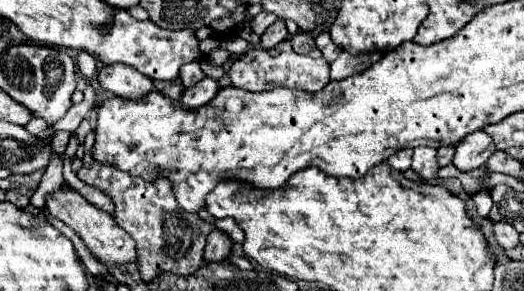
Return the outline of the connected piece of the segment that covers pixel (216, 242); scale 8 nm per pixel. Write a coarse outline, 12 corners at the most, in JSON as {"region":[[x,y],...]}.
{"region":[[213,229],[205,245],[205,261],[231,255],[231,239]]}

